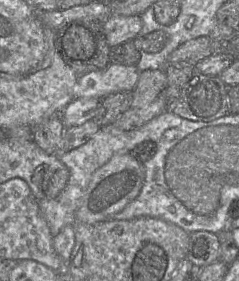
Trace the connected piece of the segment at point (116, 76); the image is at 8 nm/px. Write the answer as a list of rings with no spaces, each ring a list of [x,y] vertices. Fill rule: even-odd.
[[[121,64],[90,72],[81,77],[74,86],[74,98],[103,98],[117,92],[132,92],[139,79],[137,66]]]

